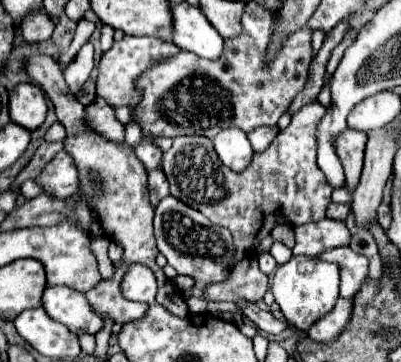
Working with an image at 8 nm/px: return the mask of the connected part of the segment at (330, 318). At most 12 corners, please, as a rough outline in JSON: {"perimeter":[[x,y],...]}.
{"perimeter":[[338,299],[308,329],[308,337],[324,343],[346,327],[352,301]]}

